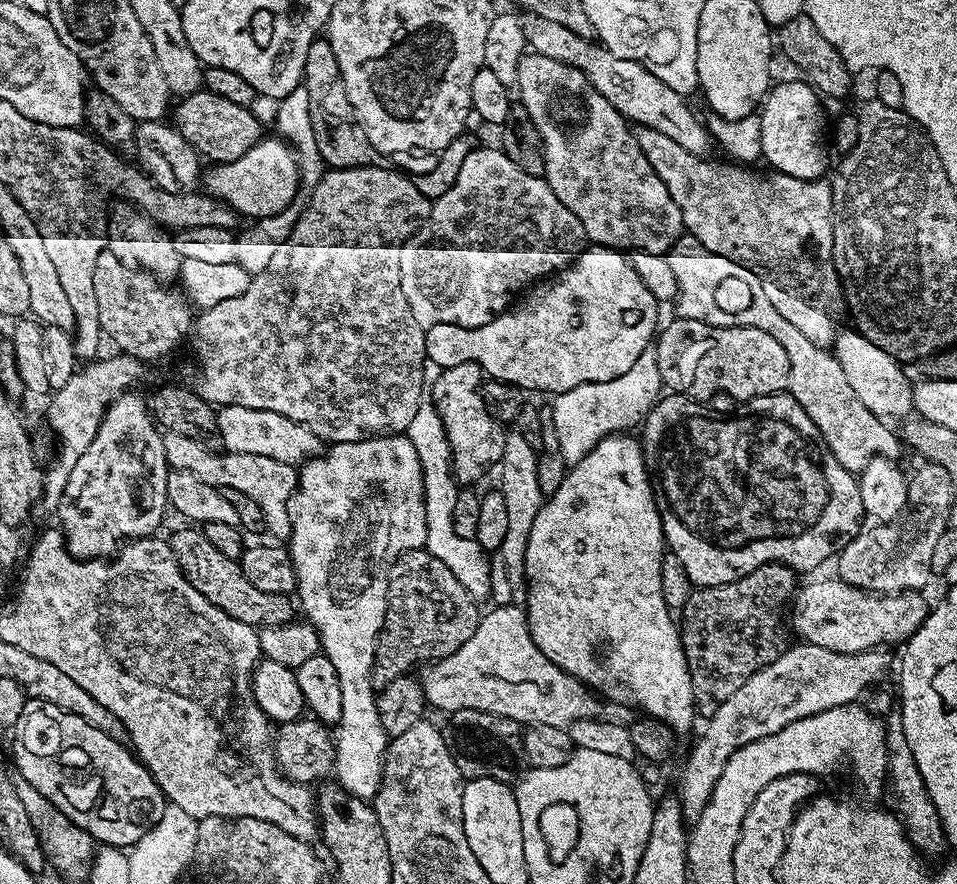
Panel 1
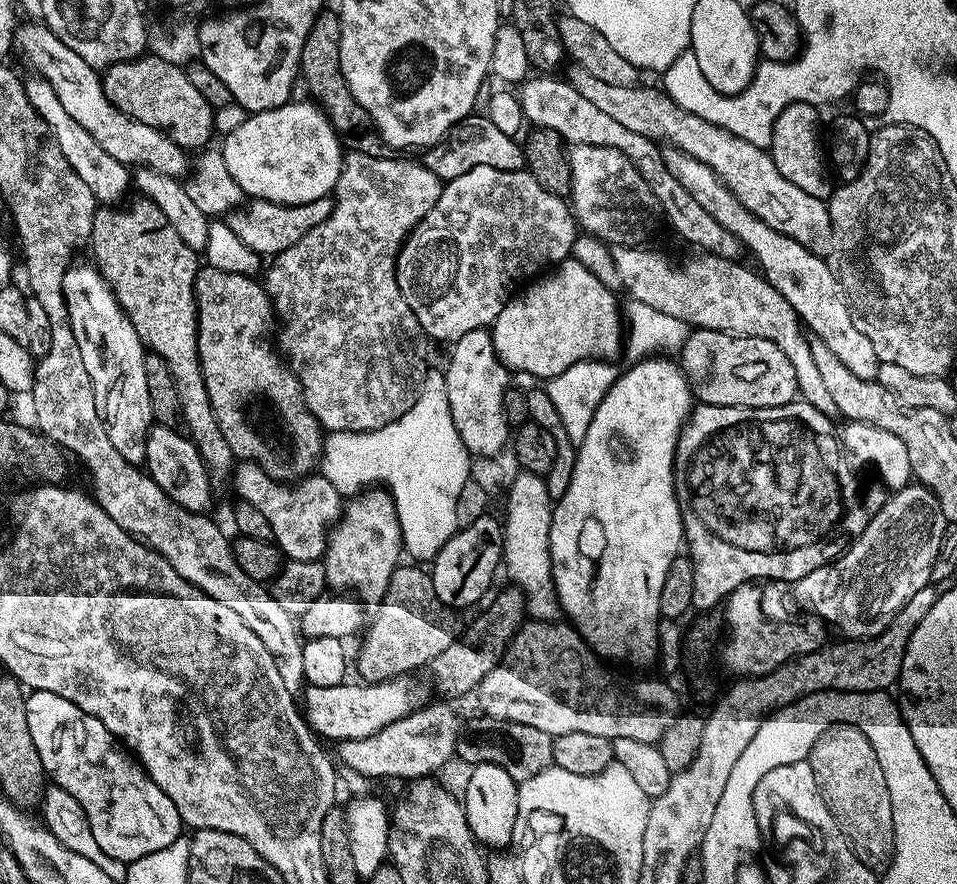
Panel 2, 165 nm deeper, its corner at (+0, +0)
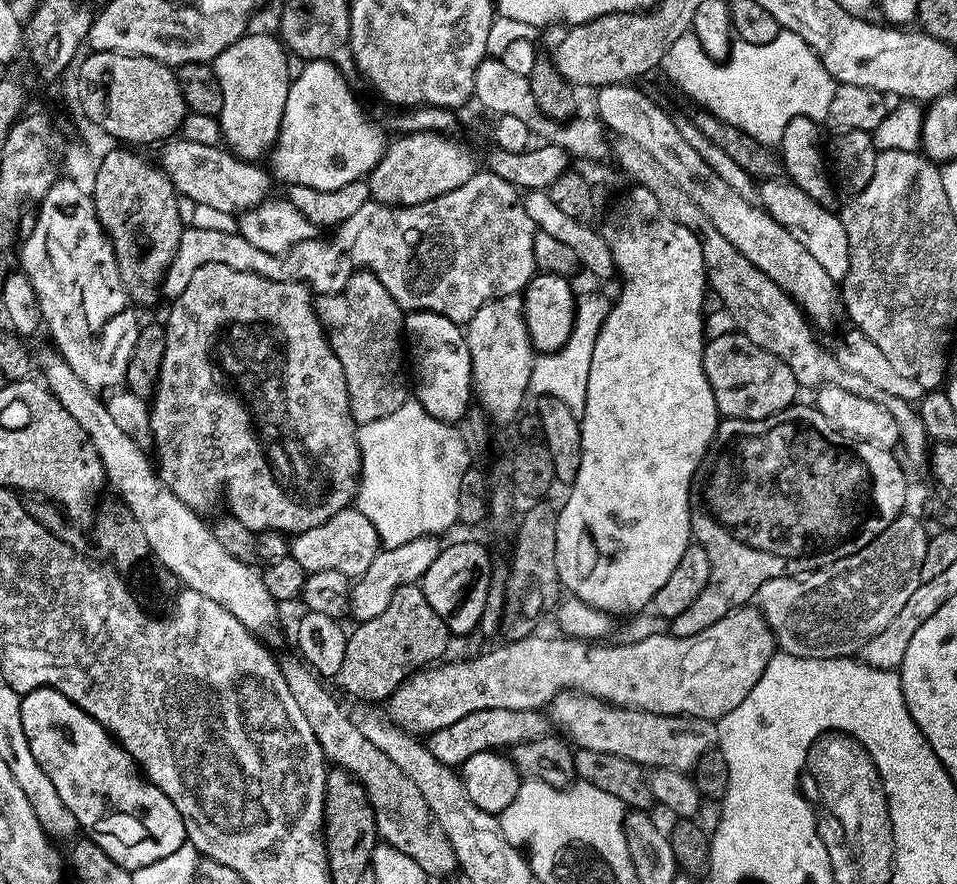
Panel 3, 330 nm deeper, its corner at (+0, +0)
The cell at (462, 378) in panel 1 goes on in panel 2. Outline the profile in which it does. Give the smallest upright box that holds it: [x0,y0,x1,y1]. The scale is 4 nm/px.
[443,328,510,457]

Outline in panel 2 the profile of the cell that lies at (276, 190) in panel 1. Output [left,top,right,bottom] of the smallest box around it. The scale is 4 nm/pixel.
[223,103,345,204]

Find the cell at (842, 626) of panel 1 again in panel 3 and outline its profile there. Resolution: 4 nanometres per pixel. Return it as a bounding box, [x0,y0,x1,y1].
[386,607,777,734]

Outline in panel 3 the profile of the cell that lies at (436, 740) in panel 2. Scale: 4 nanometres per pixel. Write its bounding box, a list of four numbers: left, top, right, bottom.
[426,710,549,766]

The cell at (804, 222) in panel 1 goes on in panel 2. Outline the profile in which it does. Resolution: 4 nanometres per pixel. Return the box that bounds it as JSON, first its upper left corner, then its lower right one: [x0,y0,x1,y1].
[518,74,742,260]

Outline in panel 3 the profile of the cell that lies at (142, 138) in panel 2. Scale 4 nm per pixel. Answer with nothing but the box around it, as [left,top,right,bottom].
[158,138,274,214]

